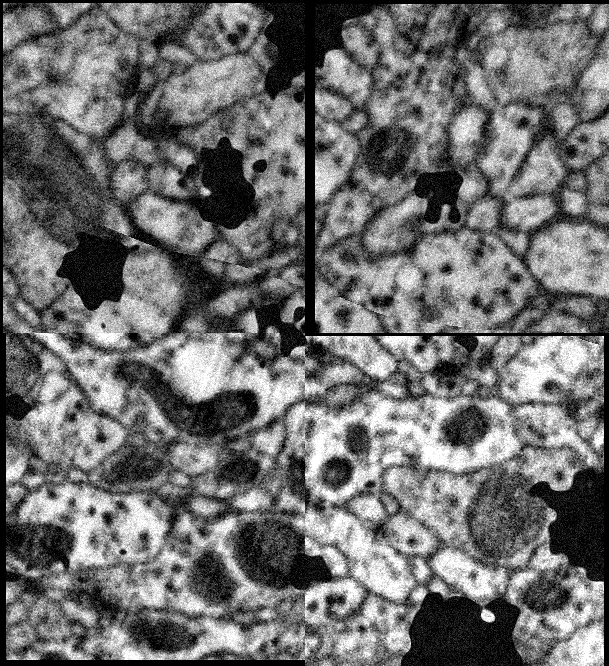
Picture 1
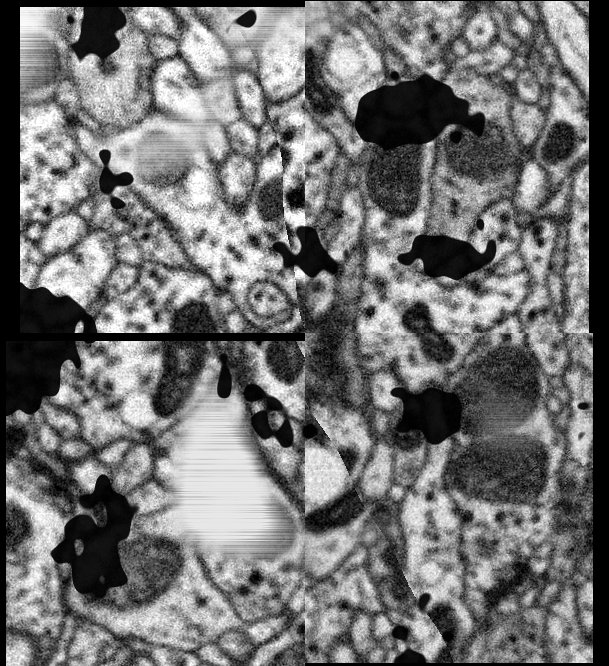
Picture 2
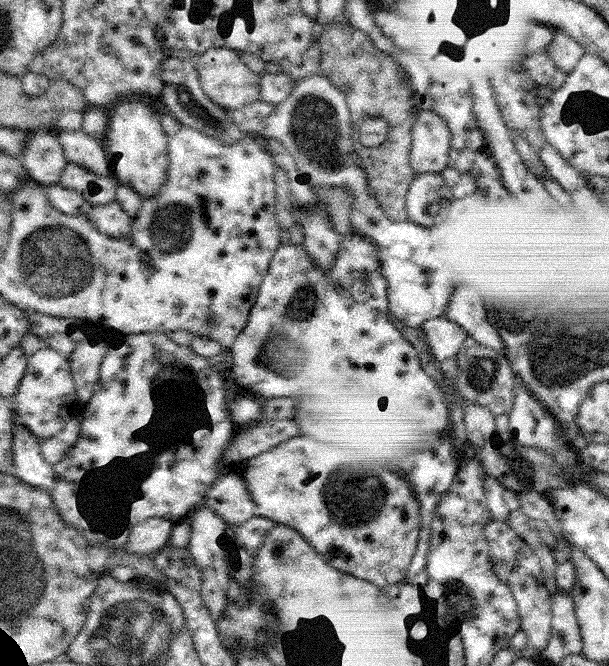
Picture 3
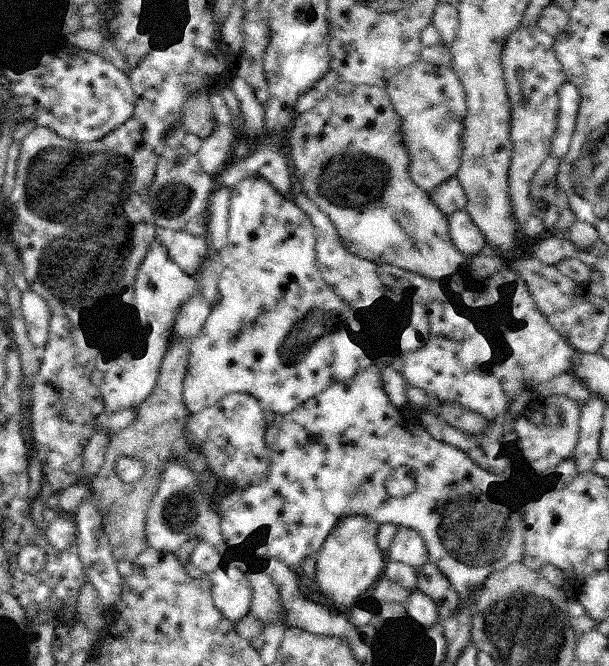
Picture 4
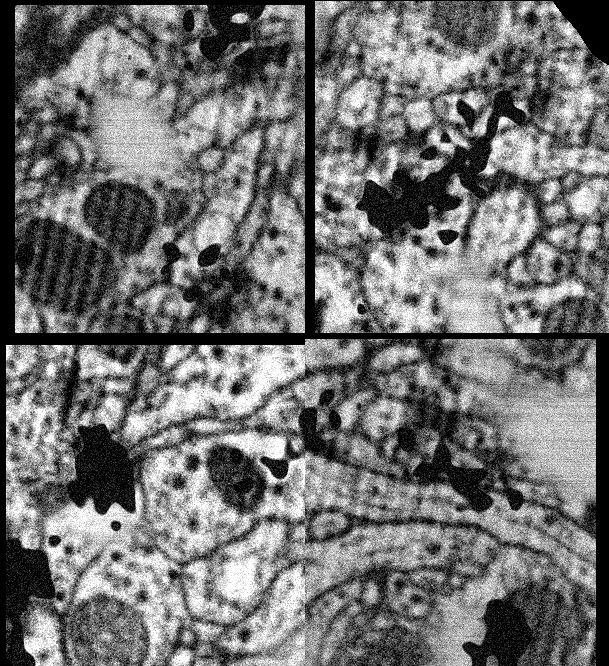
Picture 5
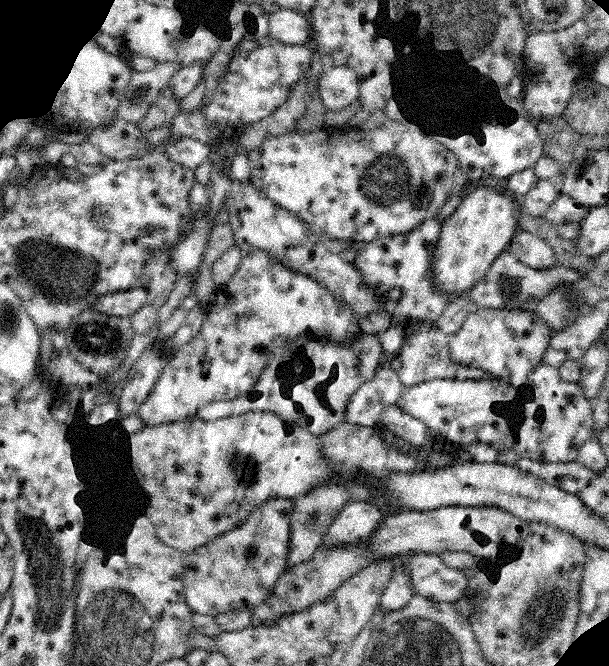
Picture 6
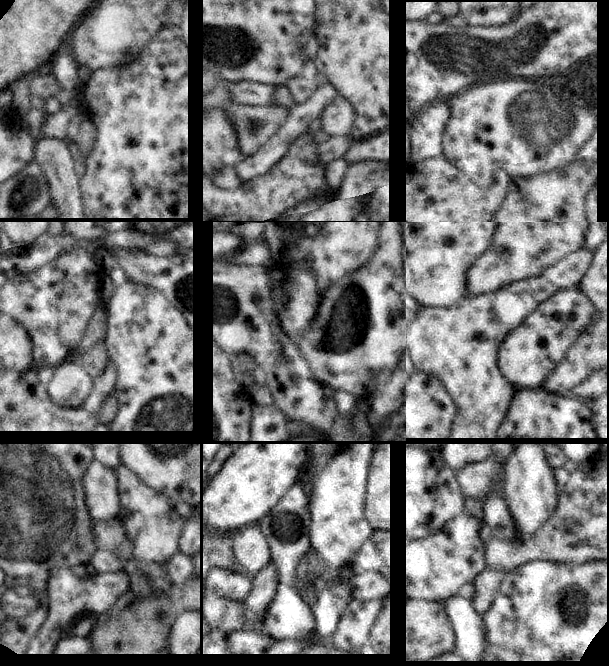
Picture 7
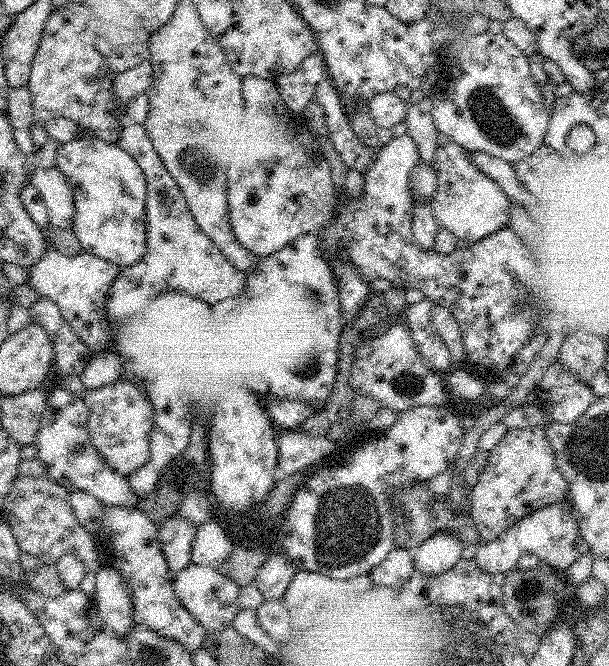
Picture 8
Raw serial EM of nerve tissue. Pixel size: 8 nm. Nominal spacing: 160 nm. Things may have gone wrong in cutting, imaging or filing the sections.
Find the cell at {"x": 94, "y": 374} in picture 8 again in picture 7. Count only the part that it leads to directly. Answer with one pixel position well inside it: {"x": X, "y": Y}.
{"x": 460, "y": 346}

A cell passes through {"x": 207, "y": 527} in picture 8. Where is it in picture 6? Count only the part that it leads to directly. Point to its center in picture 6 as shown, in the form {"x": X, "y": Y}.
{"x": 533, "y": 251}

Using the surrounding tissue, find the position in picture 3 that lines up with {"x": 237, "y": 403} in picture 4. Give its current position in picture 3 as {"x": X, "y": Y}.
{"x": 323, "y": 237}

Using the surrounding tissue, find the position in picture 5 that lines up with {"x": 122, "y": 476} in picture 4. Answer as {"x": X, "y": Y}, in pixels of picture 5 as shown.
{"x": 300, "y": 107}

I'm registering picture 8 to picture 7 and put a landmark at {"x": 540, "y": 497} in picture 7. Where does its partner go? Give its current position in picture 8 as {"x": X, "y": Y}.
{"x": 23, "y": 335}

